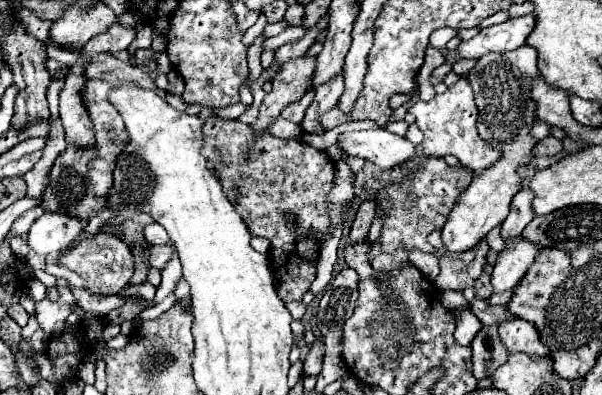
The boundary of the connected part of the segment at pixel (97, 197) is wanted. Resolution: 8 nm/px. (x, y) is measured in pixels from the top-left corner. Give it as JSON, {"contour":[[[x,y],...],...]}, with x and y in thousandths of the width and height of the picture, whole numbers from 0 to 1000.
{"contour":[[[163,200],[143,205],[143,215],[136,225],[136,261],[143,261],[143,281],[153,301],[159,362],[156,362],[156,372],[143,372],[143,377],[110,367],[110,377],[93,397],[93,408],[80,438],[80,468],[70,489],[73,534],[103,539],[103,544],[116,544],[123,554],[150,559],[153,549],[166,544],[169,529],[176,529],[183,478],[186,478],[189,403],[203,382],[203,372],[209,367],[209,352],[213,352],[203,296],[179,256],[183,225],[186,220],[176,205],[163,205]]]}

